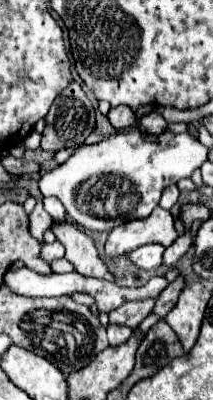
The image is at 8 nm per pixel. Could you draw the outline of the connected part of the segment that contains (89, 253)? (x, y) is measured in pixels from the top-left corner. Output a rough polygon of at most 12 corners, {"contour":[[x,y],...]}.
{"contour":[[73,223],[51,225],[65,259],[85,277],[113,281],[93,239]]}

